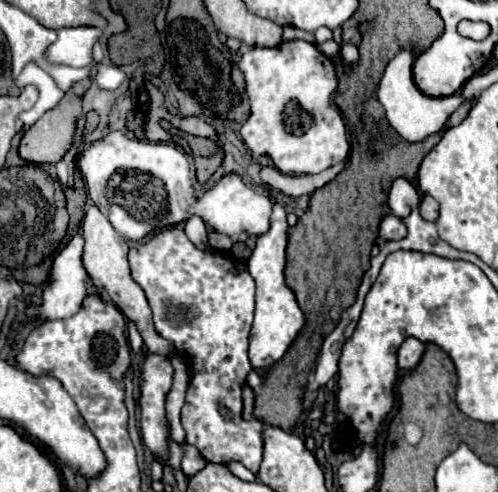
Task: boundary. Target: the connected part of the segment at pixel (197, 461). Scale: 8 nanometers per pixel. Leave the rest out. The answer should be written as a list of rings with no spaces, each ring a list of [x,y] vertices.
[[[185,444],[183,446],[183,462],[181,462],[181,468],[185,472],[185,476],[193,476],[197,474],[199,470],[205,468],[205,458],[199,454],[199,450],[195,446],[189,446]]]

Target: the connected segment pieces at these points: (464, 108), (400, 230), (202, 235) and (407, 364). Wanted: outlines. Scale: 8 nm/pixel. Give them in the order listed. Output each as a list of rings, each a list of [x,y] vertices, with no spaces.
[[[465,100],[465,102],[453,112],[453,116],[447,120],[447,126],[457,126],[457,124],[461,124],[461,122],[467,118],[471,106],[473,106],[473,102],[471,102],[471,100]]]
[[[389,214],[383,218],[381,226],[379,226],[379,238],[381,240],[401,240],[407,236],[407,226],[403,224],[401,218]]]
[[[195,216],[189,218],[189,220],[185,222],[183,230],[185,230],[187,238],[189,238],[197,248],[201,248],[201,250],[213,250],[211,244],[209,244],[209,240],[207,240],[207,226],[203,224],[201,218],[195,218]]]
[[[405,338],[405,342],[401,344],[397,356],[399,356],[399,368],[405,368],[405,370],[413,370],[421,356],[425,352],[425,344],[419,342],[417,338]]]

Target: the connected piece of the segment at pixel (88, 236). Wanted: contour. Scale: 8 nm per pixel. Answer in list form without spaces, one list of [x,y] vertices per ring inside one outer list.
[[[89,206],[87,208],[87,214],[85,214],[85,220],[83,220],[83,226],[81,226],[81,234],[85,238],[85,270],[89,272],[91,280],[95,286],[101,286],[109,292],[113,304],[131,320],[137,324],[137,330],[141,332],[143,336],[143,342],[145,342],[145,348],[153,354],[161,354],[161,356],[167,356],[167,358],[173,358],[177,352],[173,348],[173,344],[169,344],[169,340],[165,340],[163,336],[157,334],[155,326],[151,330],[151,308],[149,308],[149,302],[145,298],[145,292],[143,288],[131,278],[131,272],[129,272],[129,262],[127,262],[127,252],[129,252],[129,246],[127,242],[115,232],[115,228],[111,226],[111,222],[107,220],[107,216],[97,208],[97,206]]]

